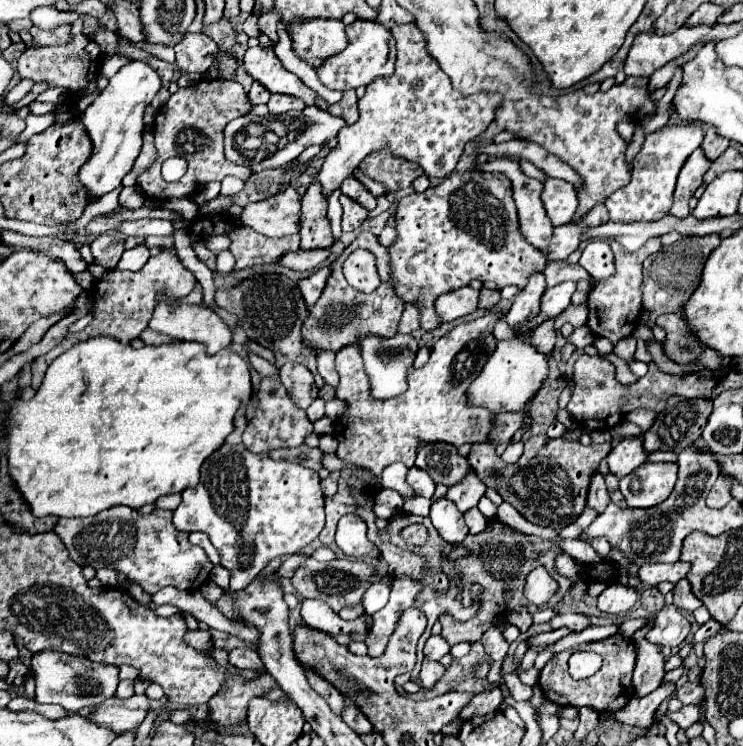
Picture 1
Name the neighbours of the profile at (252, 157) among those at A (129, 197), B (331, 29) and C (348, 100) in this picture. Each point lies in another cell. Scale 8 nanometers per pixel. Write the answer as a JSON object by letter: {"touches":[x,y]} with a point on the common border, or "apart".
{"A":"apart","B":"apart","C":{"touches":[338,115]}}

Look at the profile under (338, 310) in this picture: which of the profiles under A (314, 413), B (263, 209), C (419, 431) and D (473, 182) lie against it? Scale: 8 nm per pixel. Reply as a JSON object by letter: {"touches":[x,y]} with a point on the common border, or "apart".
{"A":"apart","B":"apart","C":{"touches":[344,345]},"D":{"touches":[391,277]}}

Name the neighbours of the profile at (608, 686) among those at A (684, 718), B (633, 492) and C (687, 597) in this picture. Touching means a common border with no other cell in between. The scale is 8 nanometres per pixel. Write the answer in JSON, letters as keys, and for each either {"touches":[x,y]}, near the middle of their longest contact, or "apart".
{"A":"apart","B":"apart","C":"apart"}

